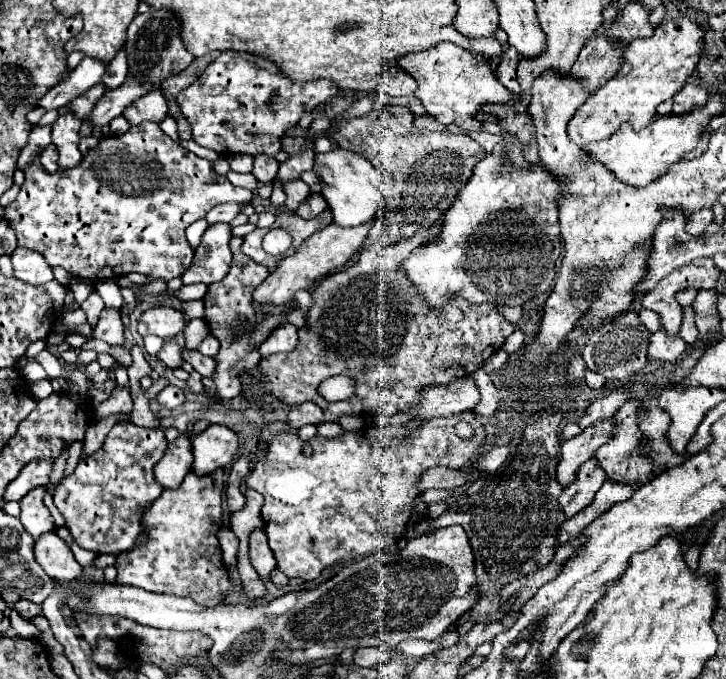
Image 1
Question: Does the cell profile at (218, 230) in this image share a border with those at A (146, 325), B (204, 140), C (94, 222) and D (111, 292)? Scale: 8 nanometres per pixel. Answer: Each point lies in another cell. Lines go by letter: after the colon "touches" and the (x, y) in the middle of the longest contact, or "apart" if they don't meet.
A: apart
B: apart
C: touches (190, 264)
D: apart

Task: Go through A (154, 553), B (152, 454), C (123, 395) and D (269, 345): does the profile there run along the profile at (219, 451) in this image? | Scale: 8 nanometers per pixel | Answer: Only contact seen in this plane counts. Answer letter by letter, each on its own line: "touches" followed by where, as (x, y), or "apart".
A: touches (206, 476)
B: apart
C: apart
D: apart

